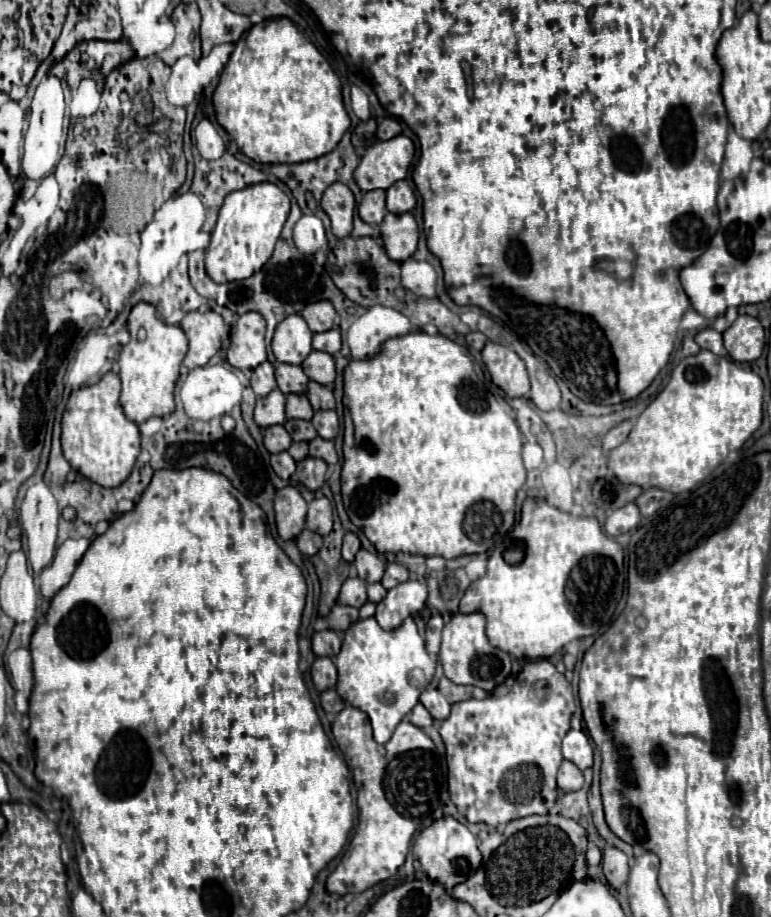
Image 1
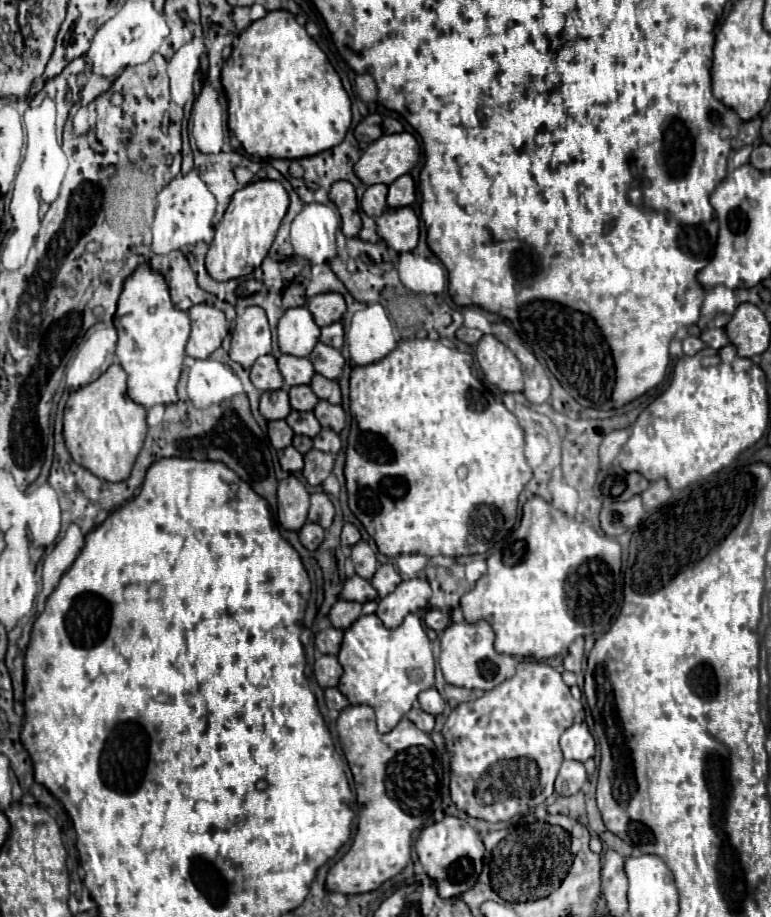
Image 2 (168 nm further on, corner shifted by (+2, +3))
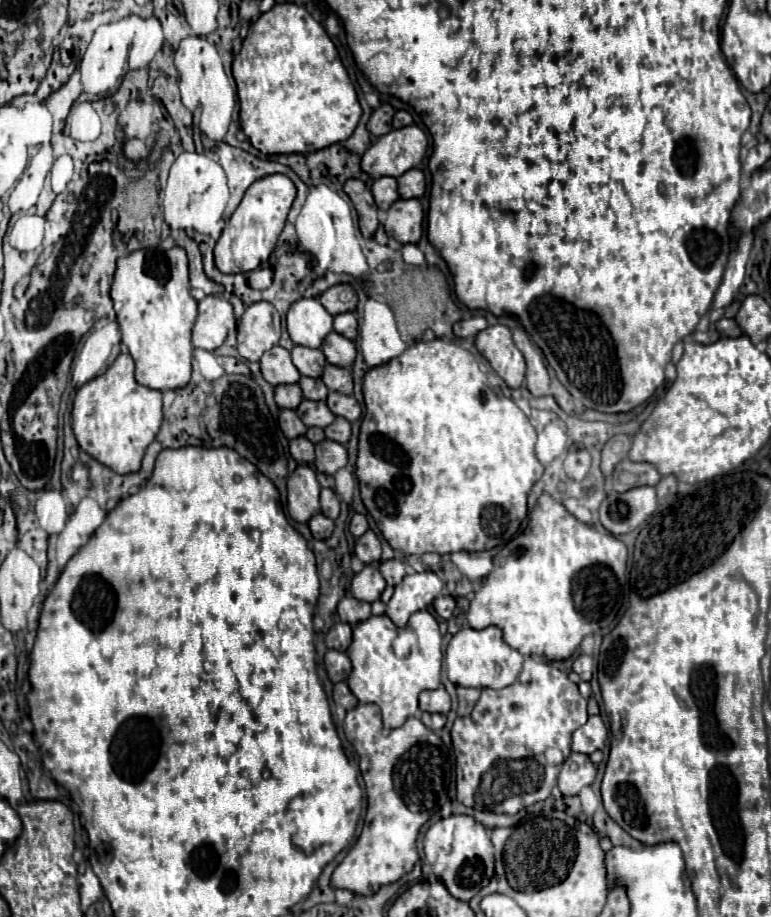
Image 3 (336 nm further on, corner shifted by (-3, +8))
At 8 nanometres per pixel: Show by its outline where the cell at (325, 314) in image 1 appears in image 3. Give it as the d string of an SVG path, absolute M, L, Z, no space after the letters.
M335 284L319 296L319 302L323 304L323 308L327 308L327 312L331 312L331 316L337 316L355 310L357 294L349 284Z

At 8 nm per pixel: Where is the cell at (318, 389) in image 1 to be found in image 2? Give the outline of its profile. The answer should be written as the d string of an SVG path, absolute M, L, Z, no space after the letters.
M316 373L316 375L312 377L310 387L312 387L312 391L314 391L320 399L326 399L326 401L336 403L336 405L342 401L340 385L338 385L338 381L334 381L334 379L326 379L326 377L322 377L322 375Z

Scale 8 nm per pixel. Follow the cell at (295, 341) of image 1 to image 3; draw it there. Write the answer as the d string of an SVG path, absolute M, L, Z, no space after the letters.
M303 298L291 304L287 312L287 332L293 344L319 348L323 338L333 330L333 316L317 298Z

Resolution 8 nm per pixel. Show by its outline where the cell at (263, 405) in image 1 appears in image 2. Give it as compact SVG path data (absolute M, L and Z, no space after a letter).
M276 389L262 393L260 399L260 413L266 419L286 419L290 413L290 401L288 401L288 389Z

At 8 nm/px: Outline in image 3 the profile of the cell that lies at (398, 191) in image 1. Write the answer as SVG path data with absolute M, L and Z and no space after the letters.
M409 170L397 178L399 198L421 198L425 194L425 176L421 170Z

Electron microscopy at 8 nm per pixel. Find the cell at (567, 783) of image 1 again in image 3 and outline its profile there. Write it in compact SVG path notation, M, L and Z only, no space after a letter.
M573 752L561 768L559 774L559 790L563 796L575 796L583 786L589 786L595 780L597 768L589 760L587 754Z

